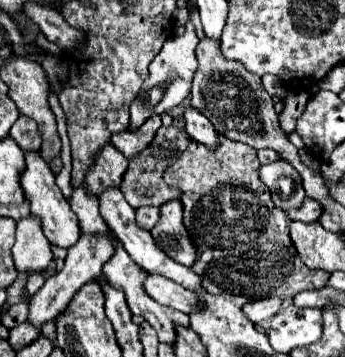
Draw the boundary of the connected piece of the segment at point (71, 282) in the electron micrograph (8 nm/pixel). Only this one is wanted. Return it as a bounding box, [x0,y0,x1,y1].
[28,232,116,330]

